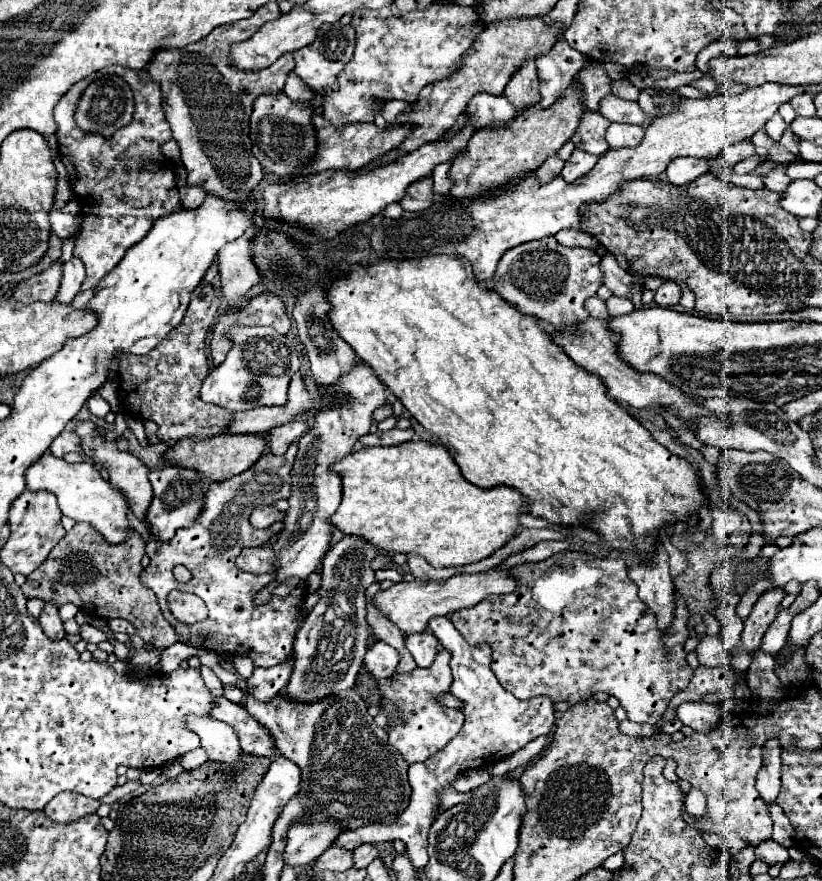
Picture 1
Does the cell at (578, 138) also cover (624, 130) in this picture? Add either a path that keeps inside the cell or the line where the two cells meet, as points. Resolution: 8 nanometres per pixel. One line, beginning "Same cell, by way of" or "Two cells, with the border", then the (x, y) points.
Two cells, with the border (609, 149), (609, 144), (606, 140), (606, 132), (607, 129), (610, 127), (611, 123)

